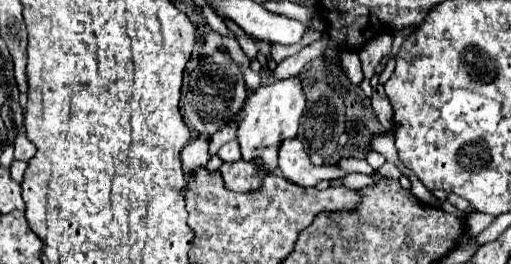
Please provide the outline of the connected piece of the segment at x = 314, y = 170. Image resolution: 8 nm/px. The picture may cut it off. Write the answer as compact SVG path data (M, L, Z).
M290 138L282 142L278 150L278 158L280 158L278 166L282 174L286 174L288 180L300 186L316 186L320 180L334 180L347 175L338 166L326 166L326 168L314 166L298 138Z

